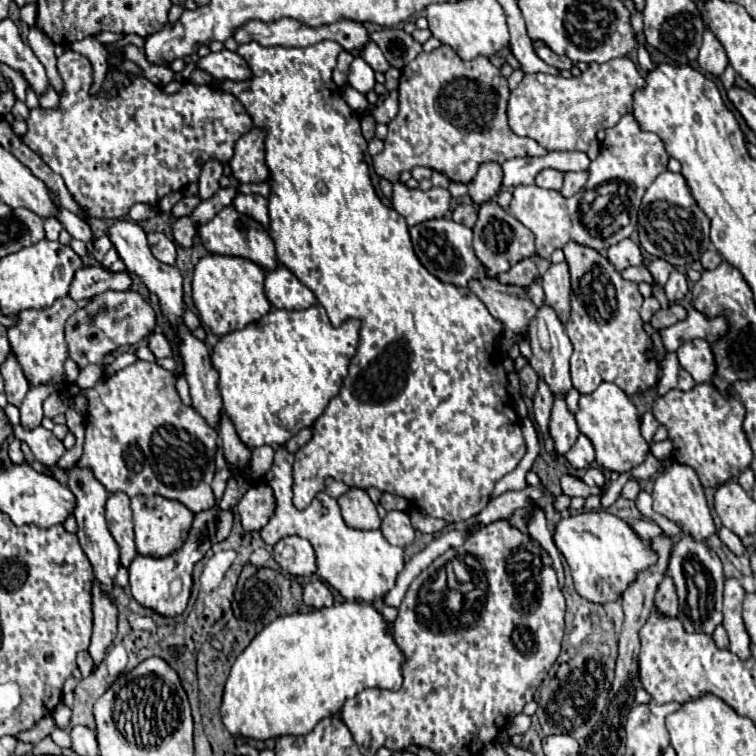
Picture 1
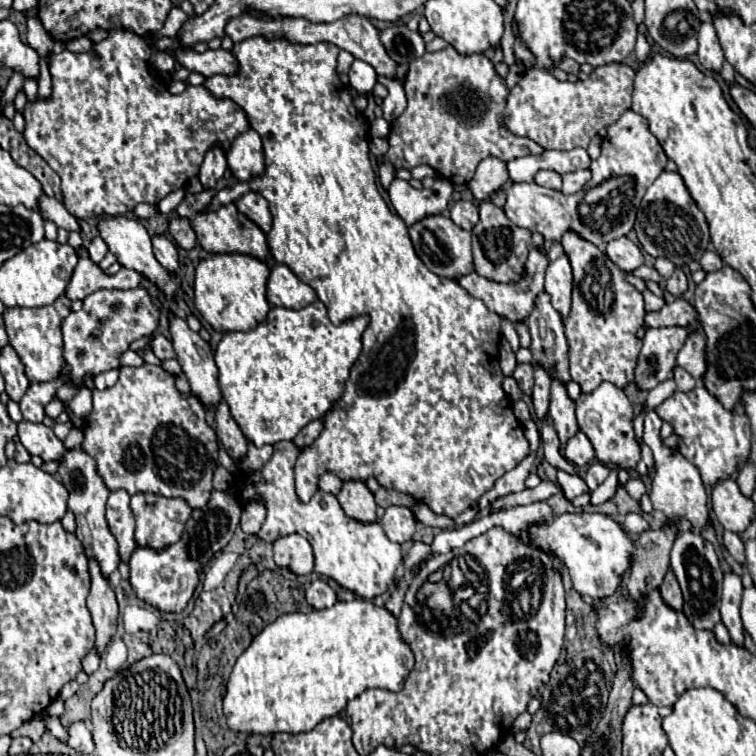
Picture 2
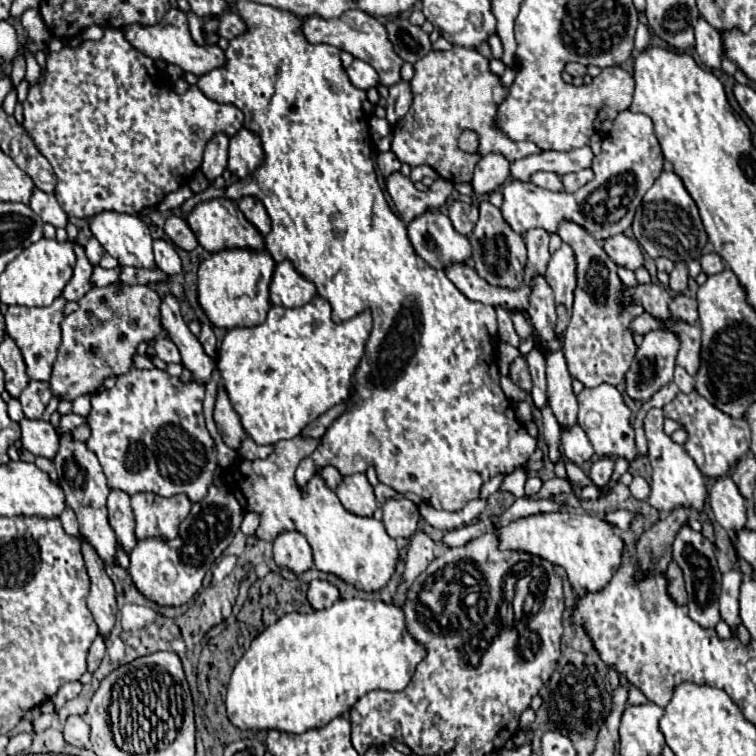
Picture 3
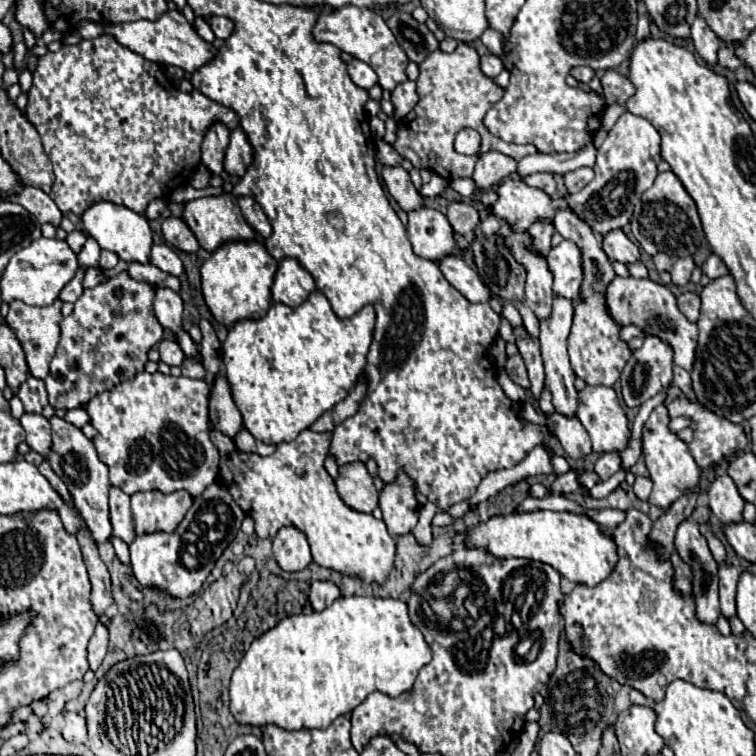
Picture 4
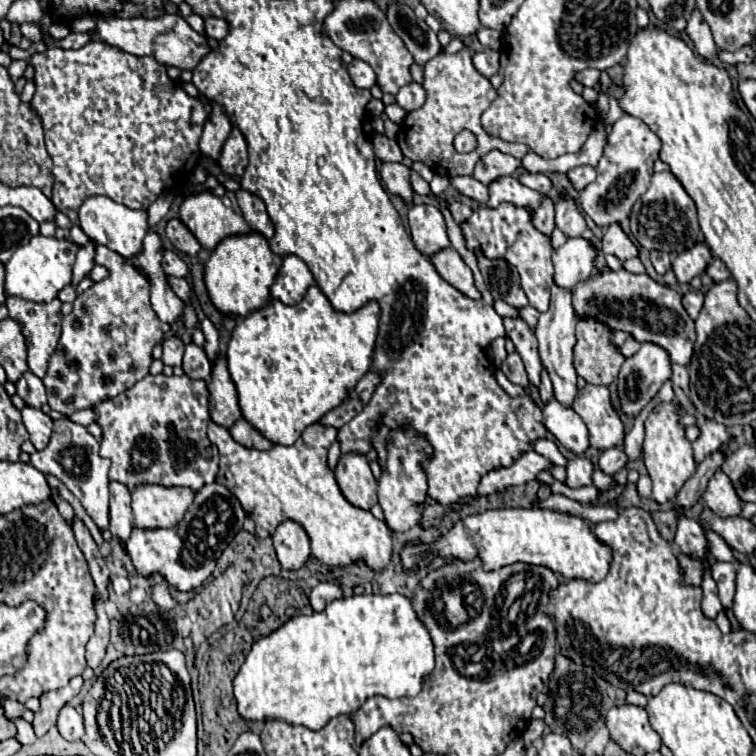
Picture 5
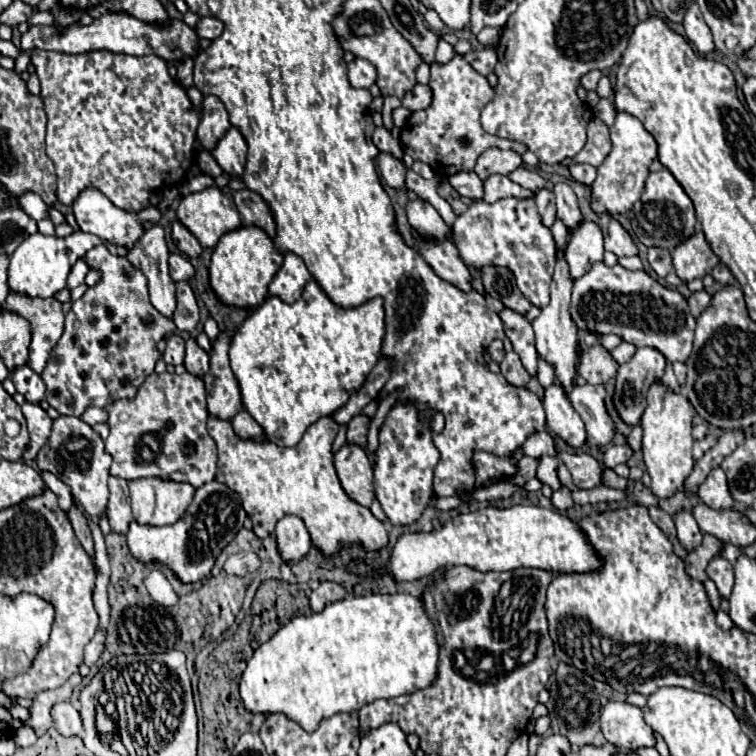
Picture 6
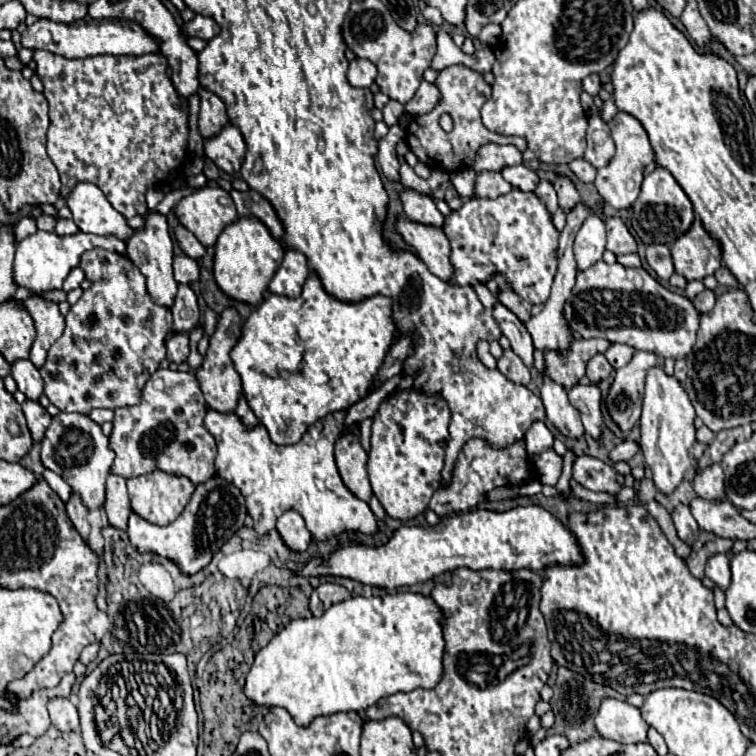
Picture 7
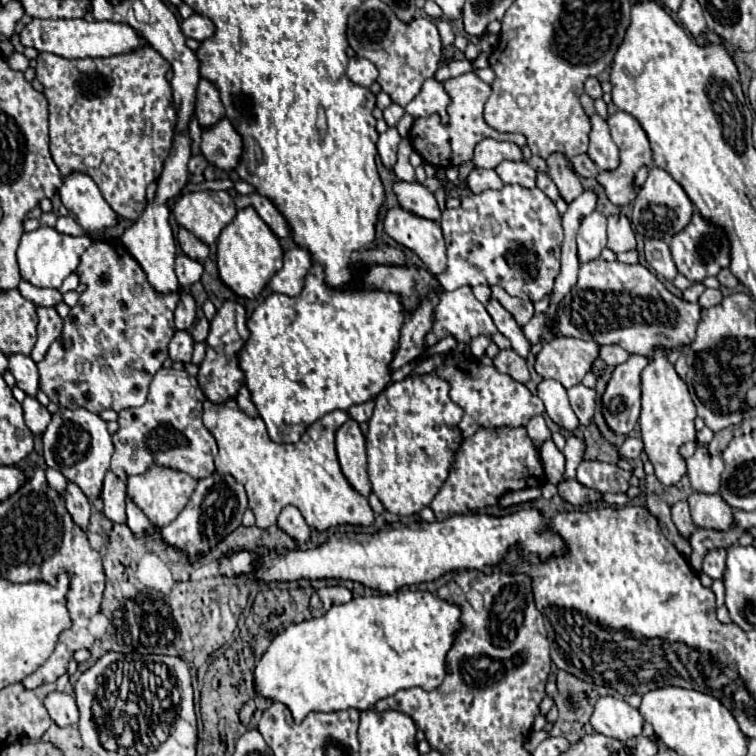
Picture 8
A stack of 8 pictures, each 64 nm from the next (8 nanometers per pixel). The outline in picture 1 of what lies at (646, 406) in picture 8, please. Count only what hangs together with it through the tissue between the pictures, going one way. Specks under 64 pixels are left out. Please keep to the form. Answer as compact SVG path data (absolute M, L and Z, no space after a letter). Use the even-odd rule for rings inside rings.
M646 412L646 414L642 416L642 436L644 436L648 442L652 442L652 436L654 436L654 432L656 432L656 428L658 428L658 422L656 422L654 414L652 414L652 412ZM666 458L662 464L664 464L664 472L656 478L654 492L652 492L654 512L676 522L680 526L682 534L692 536L698 542L704 542L706 538L716 534L716 526L712 522L712 514L710 514L710 508L706 504L704 490L702 490L702 484L700 484L696 472L690 466L674 462L674 458Z

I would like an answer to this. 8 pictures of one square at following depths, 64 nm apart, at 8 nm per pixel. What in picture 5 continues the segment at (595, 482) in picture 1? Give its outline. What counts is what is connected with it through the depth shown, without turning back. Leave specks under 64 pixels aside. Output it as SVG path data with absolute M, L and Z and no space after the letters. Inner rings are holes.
M610 448L610 450L604 450L600 460L598 460L598 468L604 472L604 474L614 474L618 472L620 468L624 468L628 462L626 454L622 448Z

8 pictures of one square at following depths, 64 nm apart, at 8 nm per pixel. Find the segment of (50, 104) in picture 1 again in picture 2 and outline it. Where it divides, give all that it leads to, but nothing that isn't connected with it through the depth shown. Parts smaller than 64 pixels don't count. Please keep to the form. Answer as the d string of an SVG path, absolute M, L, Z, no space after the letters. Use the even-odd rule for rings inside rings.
M39 57L40 78L38 80L38 97L41 99L49 98L52 92L51 75L48 63Z

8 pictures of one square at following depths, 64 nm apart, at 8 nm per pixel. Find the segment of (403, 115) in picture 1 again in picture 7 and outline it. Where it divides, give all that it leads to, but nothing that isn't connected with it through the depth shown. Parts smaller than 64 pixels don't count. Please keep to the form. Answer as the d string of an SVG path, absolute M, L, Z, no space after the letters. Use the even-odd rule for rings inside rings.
M454 64L454 66L448 66L438 72L434 86L438 86L438 90L442 94L442 102L438 102L438 106L434 110L430 110L428 114L410 118L410 122L404 130L406 132L404 142L408 144L408 148L416 154L416 158L420 162L430 166L432 170L442 170L442 172L450 174L450 172L458 172L462 168L472 168L478 148L484 144L490 144L490 142L492 144L512 144L520 152L526 150L526 142L522 138L518 138L518 136L506 138L506 136L494 134L484 128L484 124L480 120L480 108L490 98L492 90L480 72L474 72L474 70L466 68L464 64ZM442 114L450 114L450 118L454 122L454 128L450 132L444 132L440 128Z

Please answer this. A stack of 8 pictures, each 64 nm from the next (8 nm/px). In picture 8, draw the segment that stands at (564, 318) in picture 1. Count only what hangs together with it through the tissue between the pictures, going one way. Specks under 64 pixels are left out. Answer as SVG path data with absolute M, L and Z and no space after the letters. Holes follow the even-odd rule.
M592 212L582 220L578 232L578 260L590 262L600 258L600 252L606 246L606 218L600 212Z

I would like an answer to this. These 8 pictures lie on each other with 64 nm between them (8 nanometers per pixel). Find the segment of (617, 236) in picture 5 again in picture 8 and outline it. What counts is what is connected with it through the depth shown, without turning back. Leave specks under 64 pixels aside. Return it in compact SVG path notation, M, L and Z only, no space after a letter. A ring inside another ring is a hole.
M616 214L616 216L608 218L608 248L614 254L636 248L634 232L632 232L630 222L624 214Z

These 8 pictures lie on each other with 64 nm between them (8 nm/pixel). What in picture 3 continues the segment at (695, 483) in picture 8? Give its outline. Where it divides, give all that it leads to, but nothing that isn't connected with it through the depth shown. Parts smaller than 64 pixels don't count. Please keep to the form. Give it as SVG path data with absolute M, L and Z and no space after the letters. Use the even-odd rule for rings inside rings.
M730 476L718 478L708 496L716 520L722 528L738 532L746 526L746 500Z

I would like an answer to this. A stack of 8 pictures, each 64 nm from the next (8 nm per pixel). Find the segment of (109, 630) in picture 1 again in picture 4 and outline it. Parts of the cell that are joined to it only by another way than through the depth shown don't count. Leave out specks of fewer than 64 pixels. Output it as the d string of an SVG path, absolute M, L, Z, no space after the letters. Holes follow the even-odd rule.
M80 528L80 532L76 534L76 538L78 538L78 544L80 544L80 548L82 548L84 562L86 562L88 574L90 574L90 582L92 582L90 606L92 606L92 610L96 612L98 620L100 620L104 626L108 626L110 618L106 616L106 608L114 602L108 568L106 568L106 564L100 560L98 546L96 546L96 542L92 540L92 536L90 536L90 532L88 532L86 528Z

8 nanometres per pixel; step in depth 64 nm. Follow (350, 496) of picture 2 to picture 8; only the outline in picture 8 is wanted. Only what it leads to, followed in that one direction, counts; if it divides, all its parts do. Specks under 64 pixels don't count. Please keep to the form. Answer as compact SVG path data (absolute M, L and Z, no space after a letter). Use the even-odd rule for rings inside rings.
M346 420L336 432L336 454L348 484L368 498L372 484L366 472L366 446L358 422Z

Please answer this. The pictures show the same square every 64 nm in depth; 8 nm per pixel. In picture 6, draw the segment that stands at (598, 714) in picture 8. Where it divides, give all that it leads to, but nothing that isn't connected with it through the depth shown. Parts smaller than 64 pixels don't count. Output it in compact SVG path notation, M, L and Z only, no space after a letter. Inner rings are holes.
M608 702L600 716L606 740L622 750L636 752L644 746L656 746L652 728L644 722L642 710L628 702Z

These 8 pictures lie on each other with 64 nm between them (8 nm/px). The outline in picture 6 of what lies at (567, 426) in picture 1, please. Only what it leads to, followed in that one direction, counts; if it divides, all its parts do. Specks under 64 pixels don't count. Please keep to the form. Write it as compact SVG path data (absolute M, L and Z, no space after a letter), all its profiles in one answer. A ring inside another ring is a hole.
M566 246L558 250L558 262L556 262L556 272L554 280L550 284L550 304L542 308L540 316L532 322L534 332L536 332L536 350L540 352L540 358L546 360L554 370L556 370L556 382L568 392L574 382L576 382L576 362L578 362L578 328L574 326L574 320L570 318L570 290L572 290L572 280L568 276L566 262L562 258Z

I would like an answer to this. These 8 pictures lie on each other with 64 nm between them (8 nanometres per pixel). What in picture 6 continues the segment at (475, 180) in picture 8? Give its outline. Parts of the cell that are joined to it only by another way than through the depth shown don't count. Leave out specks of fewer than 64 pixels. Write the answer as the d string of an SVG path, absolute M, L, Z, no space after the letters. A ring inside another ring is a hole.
M494 174L484 182L484 200L486 202L494 204L496 200L502 200L502 198L508 198L508 196L532 198L534 192L518 186L516 182L510 182L510 178L502 176L502 174Z

